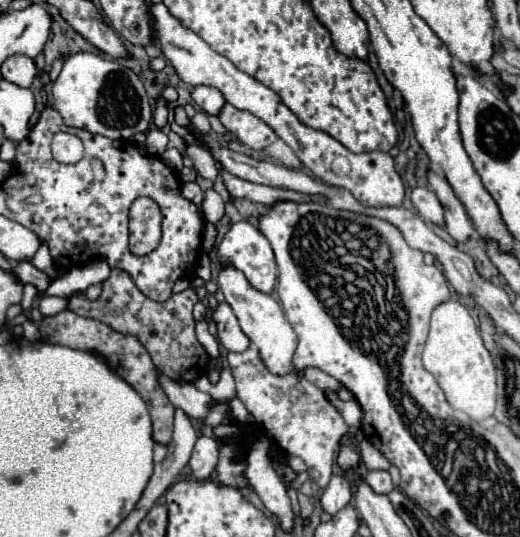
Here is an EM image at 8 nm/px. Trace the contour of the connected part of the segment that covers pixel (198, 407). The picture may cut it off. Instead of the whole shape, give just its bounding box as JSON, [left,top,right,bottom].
[159,374,213,420]

